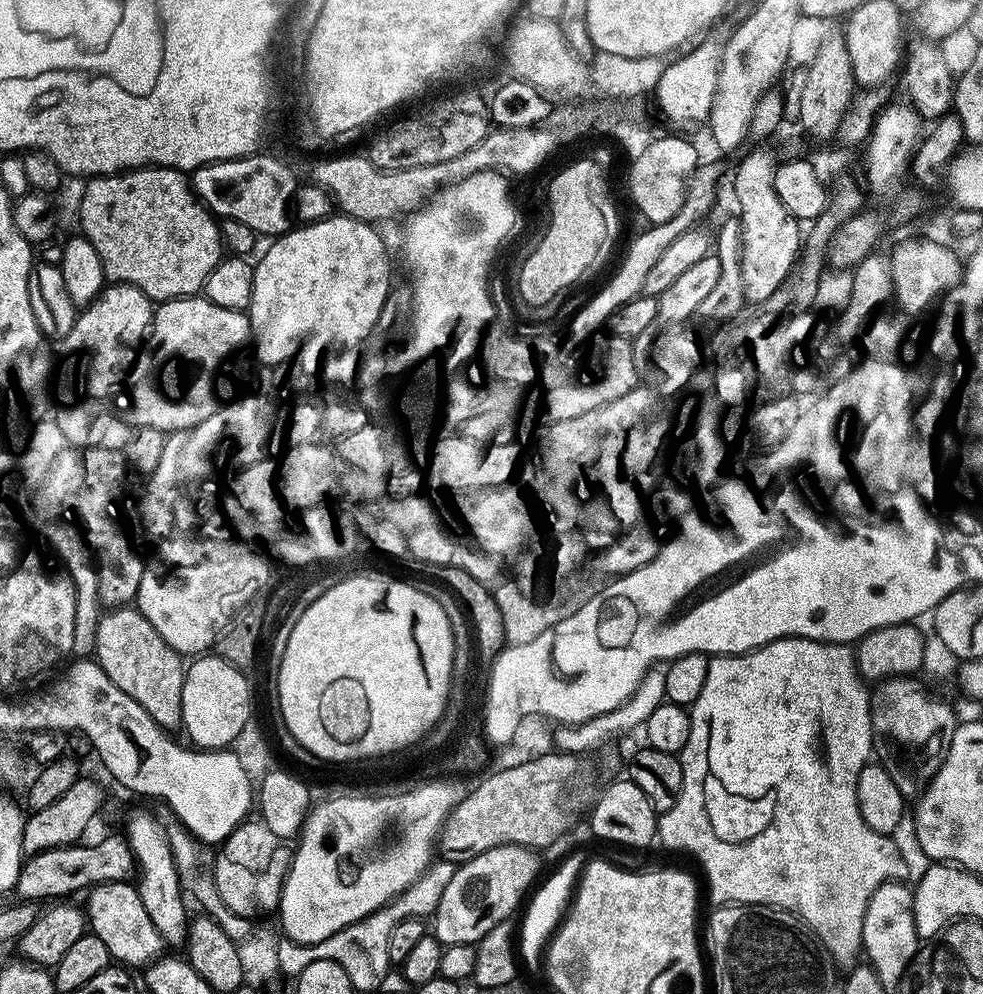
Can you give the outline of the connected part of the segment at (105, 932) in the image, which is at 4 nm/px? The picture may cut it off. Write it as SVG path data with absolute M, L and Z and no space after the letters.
M114 881L97 884L87 895L89 895L88 908L86 907L87 927L91 935L106 942L106 950L110 950L113 961L129 969L140 970L151 964L153 960L161 958L166 945L158 930L154 930L150 914L146 914L146 906L142 906L140 890L135 883Z

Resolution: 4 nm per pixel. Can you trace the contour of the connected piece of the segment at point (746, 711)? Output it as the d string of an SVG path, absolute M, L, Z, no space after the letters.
M787 636L752 652L743 652L741 656L711 657L702 694L698 694L698 698L690 706L690 738L684 751L679 753L682 766L680 796L670 811L659 813L656 821L659 843L664 843L676 852L689 852L704 867L713 905L767 904L769 908L783 908L786 912L793 912L812 929L833 965L837 969L844 968L843 970L855 968L861 959L862 918L874 890L878 890L878 886L882 886L887 880L904 880L908 872L908 864L904 861L899 846L895 844L895 839L870 830L858 810L858 774L862 774L864 765L869 763L874 752L872 701L869 689L864 687L865 681L856 669L855 651L846 644L827 644L821 640Z

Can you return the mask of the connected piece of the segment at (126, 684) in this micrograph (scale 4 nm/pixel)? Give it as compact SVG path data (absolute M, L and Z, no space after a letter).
M121 606L101 615L94 637L94 659L102 670L106 670L110 682L114 682L118 690L130 694L130 698L134 698L134 702L138 702L138 706L142 706L142 710L146 710L161 728L173 730L181 727L180 699L185 661L181 653L172 649L150 622L146 622L139 608Z

